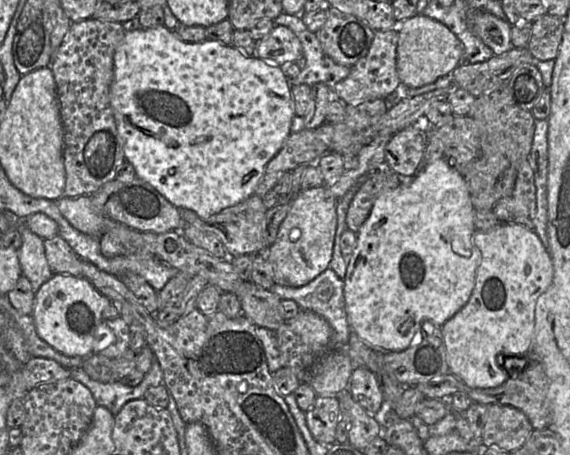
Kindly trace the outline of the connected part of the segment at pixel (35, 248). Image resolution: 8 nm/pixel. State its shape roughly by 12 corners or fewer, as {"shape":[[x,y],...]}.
{"shape":[[23,222],[17,230],[22,274],[36,293],[53,274],[44,239]]}

